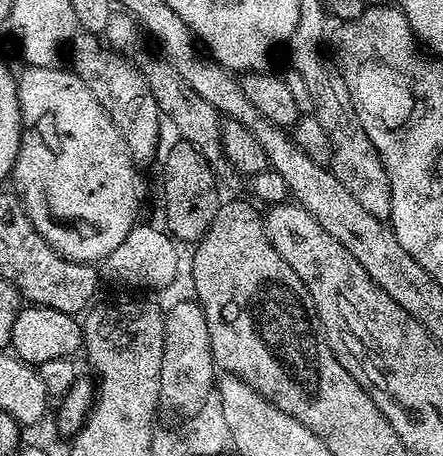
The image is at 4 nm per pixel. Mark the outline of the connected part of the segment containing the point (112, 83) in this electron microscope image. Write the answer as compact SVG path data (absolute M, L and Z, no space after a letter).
M79 32L68 47L68 62L74 74L80 76L80 80L88 84L88 92L100 100L112 124L116 124L124 136L124 144L128 144L128 152L134 163L143 164L152 161L158 150L158 137L162 134L164 119L156 104L156 96L152 96L152 88L148 88L141 70L126 58L129 57L125 53L106 45L97 34Z

